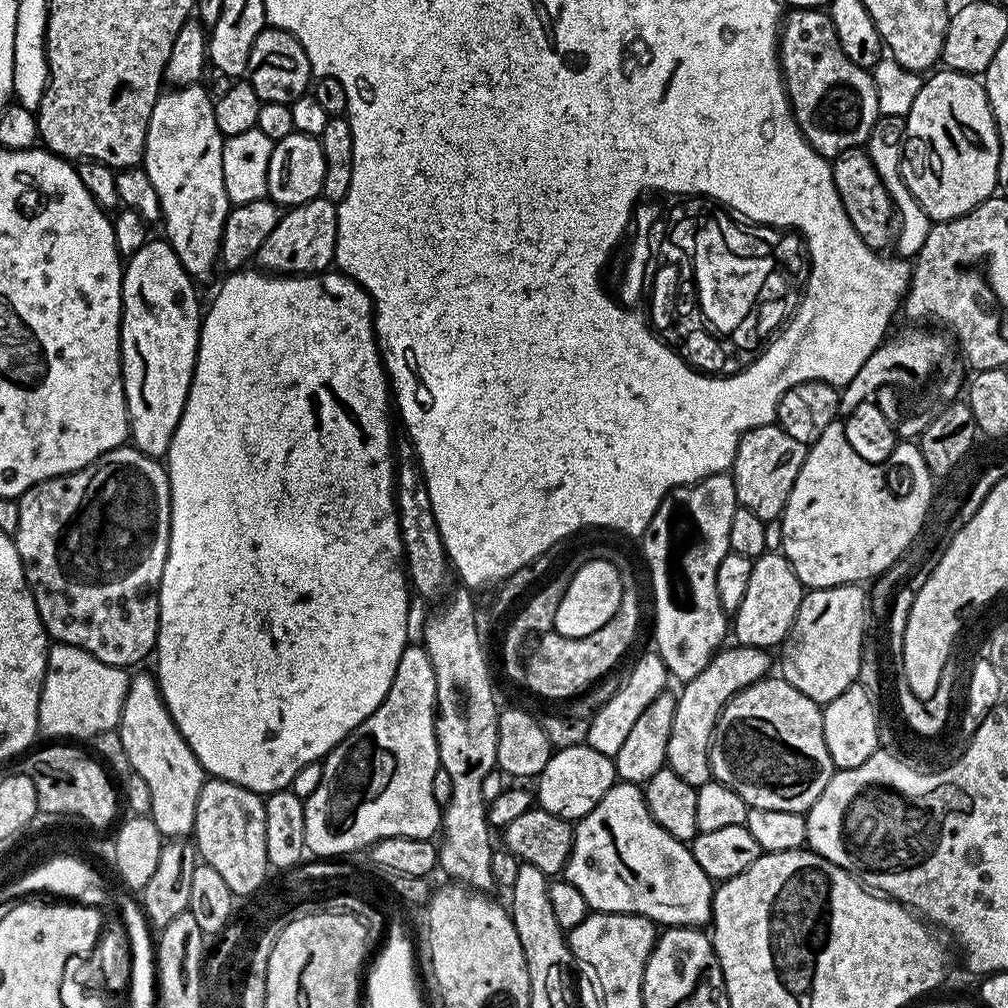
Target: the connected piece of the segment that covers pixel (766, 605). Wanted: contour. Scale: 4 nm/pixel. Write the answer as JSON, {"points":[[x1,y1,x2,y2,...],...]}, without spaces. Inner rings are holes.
{"points":[[765,551,752,561,750,582,742,597,742,606,738,606,734,614,735,643,746,648,772,650,775,644,776,647,783,645,796,621,800,603,804,601,806,589,794,574,790,562,779,551,772,551]]}

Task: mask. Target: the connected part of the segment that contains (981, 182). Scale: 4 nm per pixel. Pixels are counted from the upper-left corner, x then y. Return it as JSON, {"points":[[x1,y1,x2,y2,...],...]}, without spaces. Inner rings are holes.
{"points":[[940,70,937,76,927,77,906,115,900,173,910,194,926,210,929,221,956,220,973,212,997,191,999,165,1000,139,983,83,975,75,951,70]]}

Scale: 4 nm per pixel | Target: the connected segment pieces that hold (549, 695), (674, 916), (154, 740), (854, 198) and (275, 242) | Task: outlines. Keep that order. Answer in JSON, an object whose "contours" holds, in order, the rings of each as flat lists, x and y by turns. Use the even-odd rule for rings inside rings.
{"contours":[[[632,576,623,577,624,589,618,610,614,618,606,622,594,634,582,638,566,638,554,630,545,632,535,641,536,649,532,657,526,660,526,687,548,700,567,701,579,696,585,688,592,687,601,680,611,668,621,663,620,659,628,652,628,647,636,640,636,631,640,628,640,592,636,589,636,580]],[[613,784,598,806,580,819,572,834,572,849,562,876,586,898,592,912,626,912,630,916,645,916,657,926,698,929,703,929,712,919,714,881,694,862,692,849,685,841,674,838,654,822,639,784]],[[151,671,140,672,129,679,118,731,122,747,126,749,126,754,130,754,132,772,141,775,150,788,150,818,158,826,161,837,187,837,196,821,198,794,206,773,172,721,164,697,160,695,160,685]],[[863,147,851,148,845,152,839,152,831,161,834,186,838,190,838,198,862,242,873,250,881,250,894,240,894,205,888,196,886,186,874,166,874,162,868,157]],[[317,198,287,209,281,215,278,226,270,230,270,238,262,242,254,260,269,274,295,274,310,276,329,271,336,259,336,239,338,238,338,214,333,201]]]}

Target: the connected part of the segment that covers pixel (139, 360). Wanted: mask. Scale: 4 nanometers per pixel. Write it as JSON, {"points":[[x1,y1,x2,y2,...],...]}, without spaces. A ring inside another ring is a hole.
{"points":[[149,239,147,244,127,257,123,265,124,284,120,288,120,296,124,300,124,310,120,317,120,367,124,370,128,431,135,448,153,458,167,457,174,430,182,418,196,369,196,351,202,323,202,304,200,308,196,288,192,285,195,284,193,277,182,266,167,239,159,239]]}

